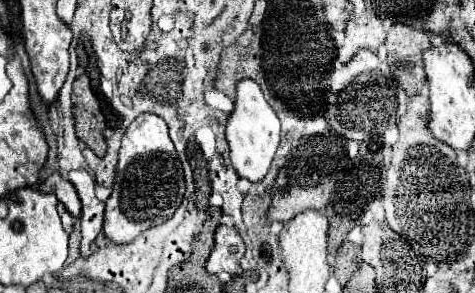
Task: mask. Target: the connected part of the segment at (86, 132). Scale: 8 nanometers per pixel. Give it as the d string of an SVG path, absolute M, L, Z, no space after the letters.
M83 74L73 82L73 118L77 136L97 154L103 156L107 144L103 140L105 116L101 112L99 100L89 88L89 76Z

